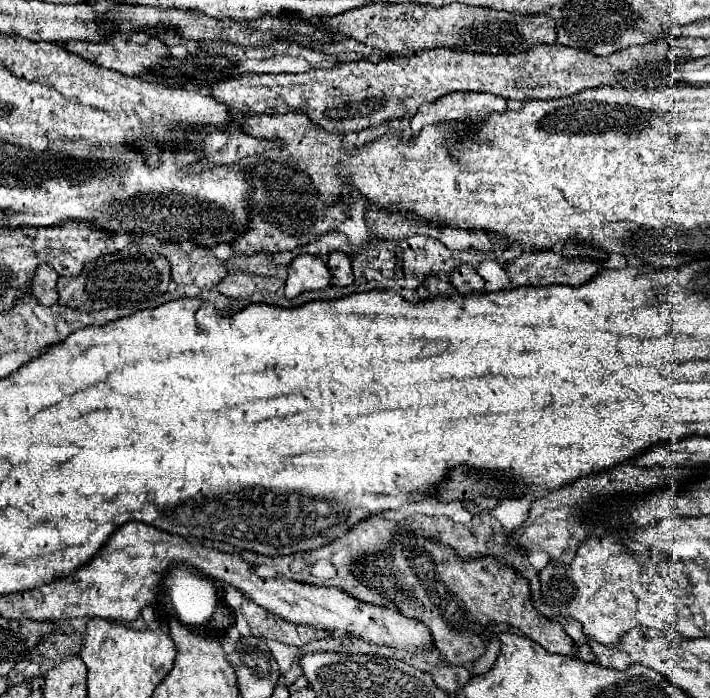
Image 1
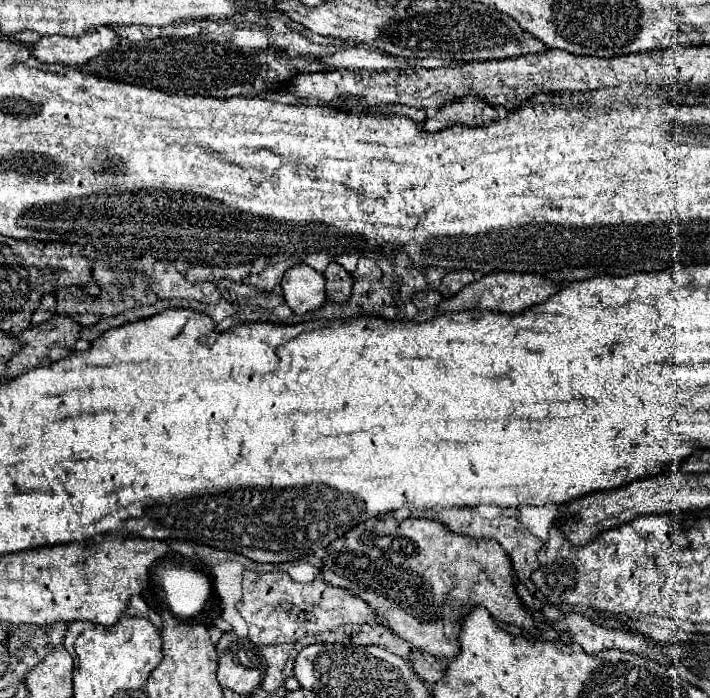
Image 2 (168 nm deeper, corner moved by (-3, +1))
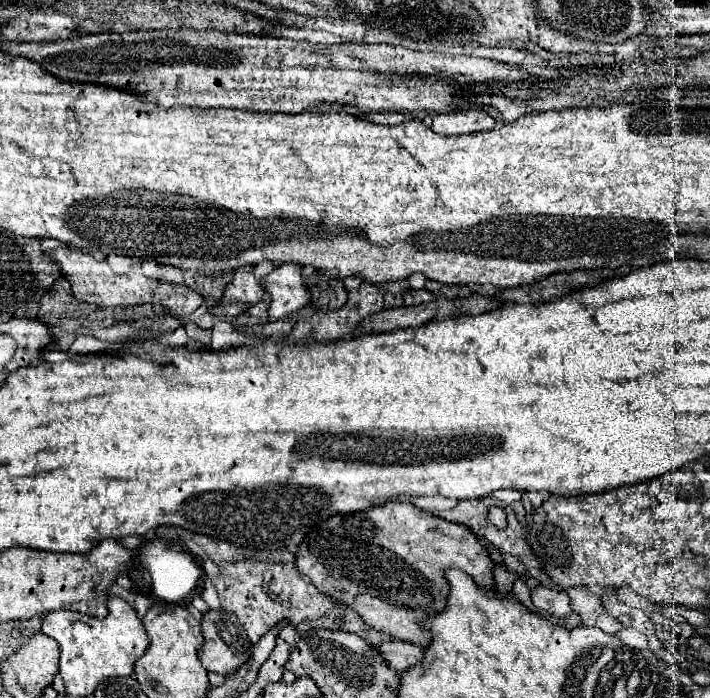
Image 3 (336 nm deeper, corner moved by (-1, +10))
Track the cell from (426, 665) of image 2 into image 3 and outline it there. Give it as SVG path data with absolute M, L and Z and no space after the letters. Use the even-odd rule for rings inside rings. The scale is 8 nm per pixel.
M393 640L380 644L379 650L383 654L383 658L389 662L389 666L393 666L393 670L397 672L407 672L411 666L423 662L423 650L417 644L409 644L404 641Z

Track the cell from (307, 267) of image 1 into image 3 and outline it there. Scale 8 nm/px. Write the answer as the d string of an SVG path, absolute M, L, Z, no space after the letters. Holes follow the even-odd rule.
M279 264L261 282L271 294L269 316L275 320L285 318L287 314L297 312L311 302L311 292L303 284L301 264Z

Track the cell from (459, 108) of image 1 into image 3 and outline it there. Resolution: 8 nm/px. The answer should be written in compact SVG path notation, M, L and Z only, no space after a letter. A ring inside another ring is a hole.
M457 108L445 114L433 116L433 126L437 134L471 134L495 128L495 118L491 118L483 108Z

